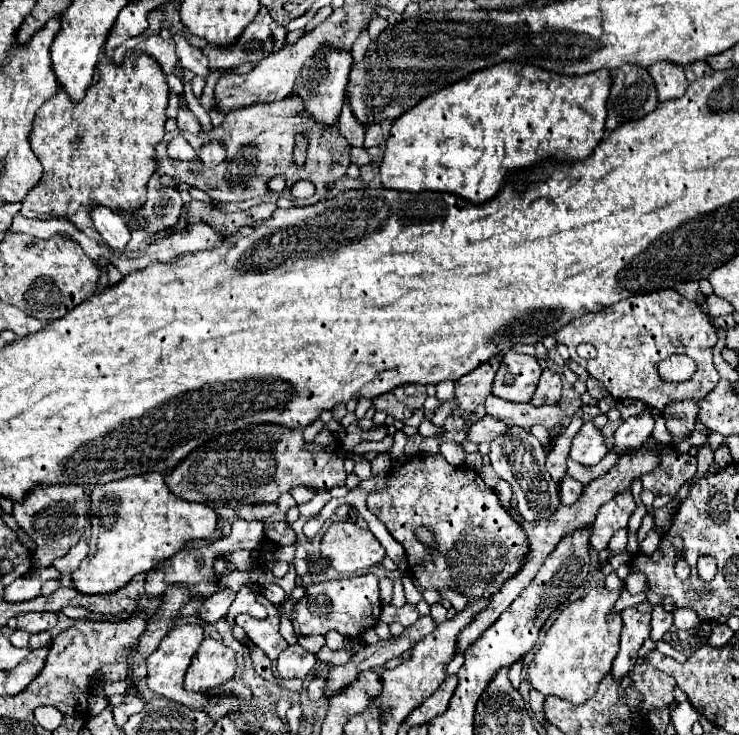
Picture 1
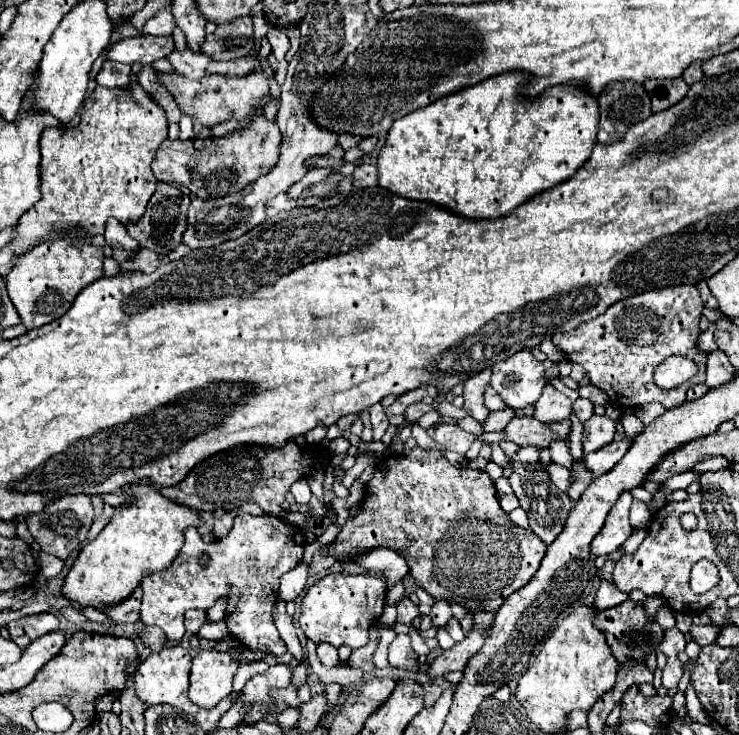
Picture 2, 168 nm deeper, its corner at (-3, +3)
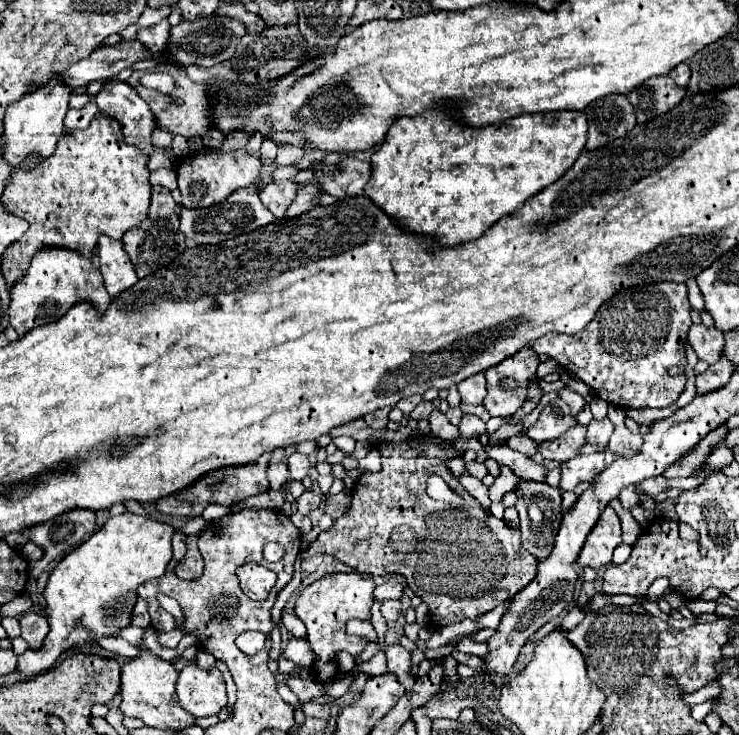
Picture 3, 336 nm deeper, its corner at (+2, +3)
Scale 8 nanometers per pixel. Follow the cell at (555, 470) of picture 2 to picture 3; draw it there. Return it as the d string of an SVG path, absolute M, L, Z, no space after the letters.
M485 447L485 451L491 455L491 459L495 459L497 463L509 467L515 477L523 479L523 481L543 481L543 475L545 475L545 467L537 465L535 461L531 461L527 455L519 453L519 451L513 451L509 447Z

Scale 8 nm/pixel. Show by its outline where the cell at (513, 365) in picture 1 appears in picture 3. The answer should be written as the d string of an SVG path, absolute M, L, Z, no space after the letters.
M525 347L497 367L485 371L487 395L483 407L491 417L511 417L527 399L527 387L535 375L539 357Z

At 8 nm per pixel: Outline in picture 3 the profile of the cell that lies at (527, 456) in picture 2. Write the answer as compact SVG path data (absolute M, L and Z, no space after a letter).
M519 481L519 501L515 505L515 509L519 511L519 529L521 529L521 537L523 537L523 547L535 555L535 559L545 559L551 555L553 551L553 543L555 543L555 535L559 531L561 519L563 519L563 511L561 511L561 493L559 489L553 489L545 483L535 483L535 481Z

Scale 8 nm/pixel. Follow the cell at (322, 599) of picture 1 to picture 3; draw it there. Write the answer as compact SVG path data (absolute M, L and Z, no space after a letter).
M335 573L335 575L325 575L319 581L313 583L313 615L309 617L301 617L301 621L307 627L307 641L311 643L311 649L315 653L315 661L313 661L313 675L317 681L327 683L333 681L339 671L339 667L335 667L335 659L339 651L347 651L353 657L361 655L361 651L365 649L365 645L369 643L365 637L359 635L349 635L345 631L345 623L349 619L361 619L361 621L369 621L371 619L371 605L373 605L373 589L375 583L371 579L363 579L359 573Z

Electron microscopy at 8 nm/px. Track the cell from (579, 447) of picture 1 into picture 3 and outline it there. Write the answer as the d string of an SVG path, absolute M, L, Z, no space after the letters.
M609 419L603 421L591 421L587 427L587 439L589 443L599 443L599 445L607 445L609 437L613 433L613 423Z

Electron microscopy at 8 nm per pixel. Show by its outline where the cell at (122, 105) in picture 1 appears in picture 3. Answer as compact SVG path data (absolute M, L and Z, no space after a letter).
M97 113L85 131L61 137L51 157L41 159L35 169L21 167L7 181L1 203L5 211L29 223L27 233L7 247L3 255L3 277L7 285L21 281L29 263L43 247L65 247L91 257L99 235L121 239L123 233L143 223L149 203L151 185L147 155L123 143L121 125L105 113Z

